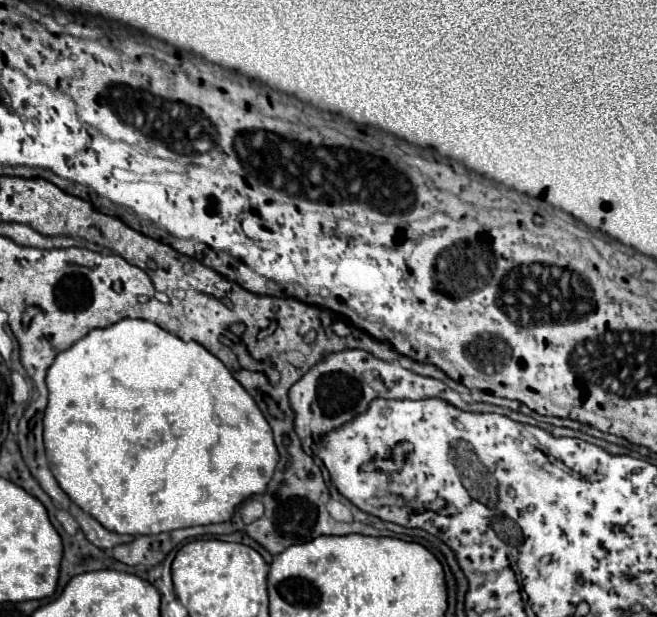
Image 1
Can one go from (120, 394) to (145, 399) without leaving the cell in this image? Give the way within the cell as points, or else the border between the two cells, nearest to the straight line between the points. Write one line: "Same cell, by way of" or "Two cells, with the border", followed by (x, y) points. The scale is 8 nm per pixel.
Same cell, by way of (132, 401)

